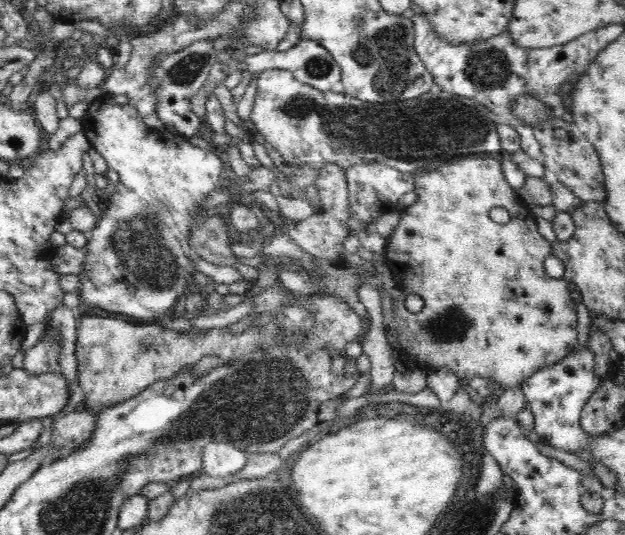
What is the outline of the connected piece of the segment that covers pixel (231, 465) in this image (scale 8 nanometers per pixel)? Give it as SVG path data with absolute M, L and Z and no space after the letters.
M210 442L201 452L202 468L208 476L228 480L247 463L248 454L230 443Z

